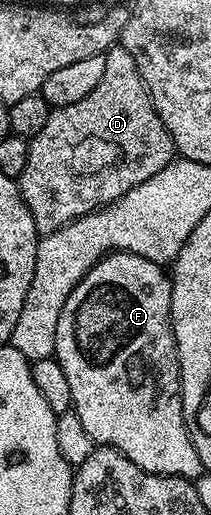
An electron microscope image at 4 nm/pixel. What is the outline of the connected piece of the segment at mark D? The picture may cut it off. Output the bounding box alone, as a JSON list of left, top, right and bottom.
[19,45,175,236]

